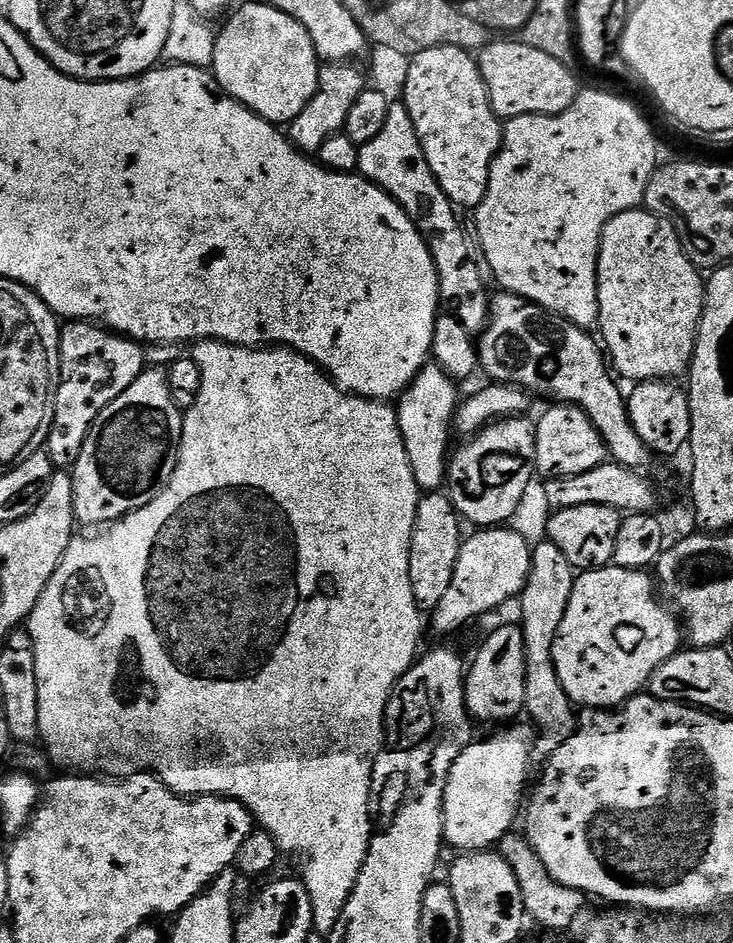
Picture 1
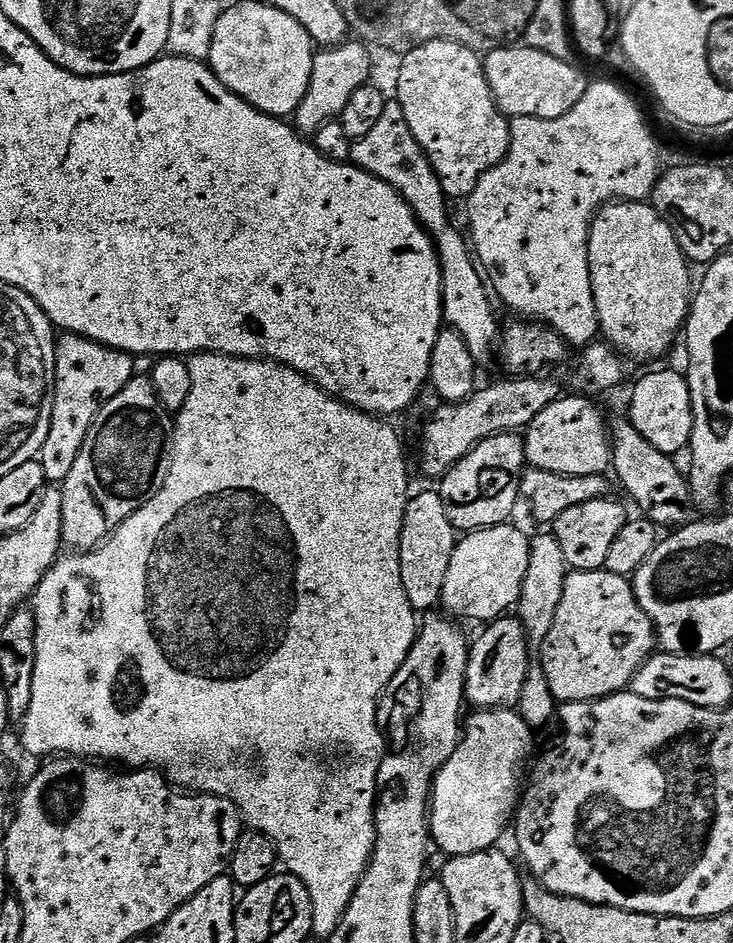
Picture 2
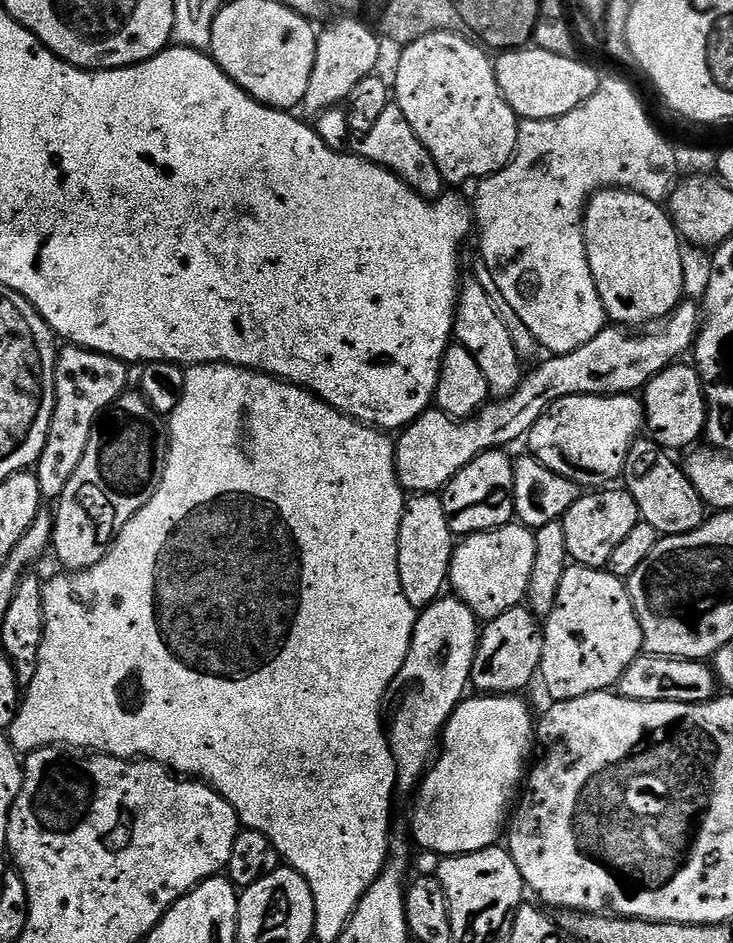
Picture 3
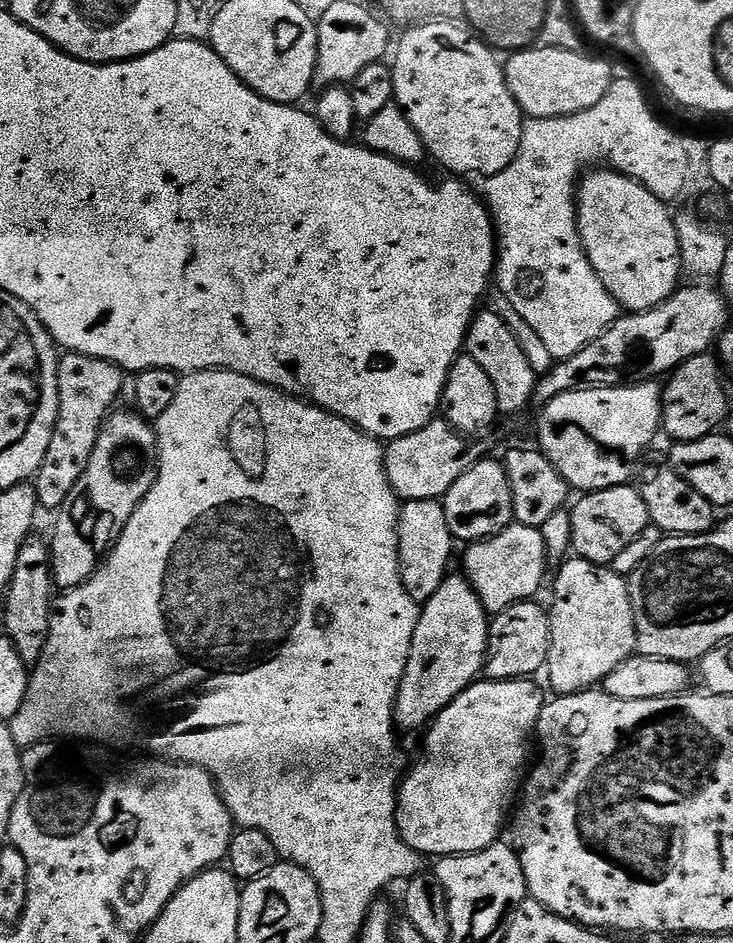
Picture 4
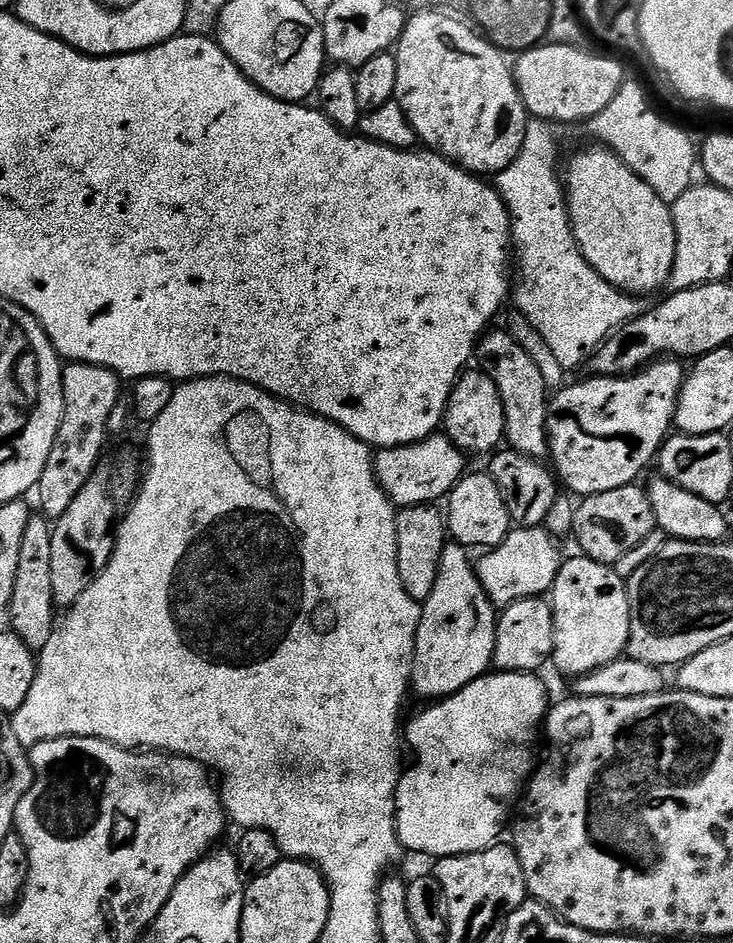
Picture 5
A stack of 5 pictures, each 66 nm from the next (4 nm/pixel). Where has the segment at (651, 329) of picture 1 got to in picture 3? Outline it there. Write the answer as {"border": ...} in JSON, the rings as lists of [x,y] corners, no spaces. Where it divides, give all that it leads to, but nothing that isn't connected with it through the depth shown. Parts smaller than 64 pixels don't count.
{"border":[[[604,188],[595,192],[589,199],[588,206],[584,210],[584,245],[588,255],[588,265],[592,271],[594,282],[598,286],[600,301],[604,307],[605,317],[616,326],[647,326],[654,320],[661,320],[664,316],[669,316],[672,311],[685,299],[684,296],[684,256],[680,253],[682,237],[676,231],[671,215],[659,203],[651,201],[648,197],[643,197],[641,193],[629,192],[627,188]]]}

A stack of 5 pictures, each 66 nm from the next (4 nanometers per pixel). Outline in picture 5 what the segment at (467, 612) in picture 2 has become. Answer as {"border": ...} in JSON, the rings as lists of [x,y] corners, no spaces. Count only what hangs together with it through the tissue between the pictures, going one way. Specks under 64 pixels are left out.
{"border":[[[516,528],[498,547],[485,551],[475,565],[476,576],[492,603],[507,606],[531,596],[543,597],[551,593],[552,583],[562,563],[562,555],[556,549],[557,541],[548,529]]]}

